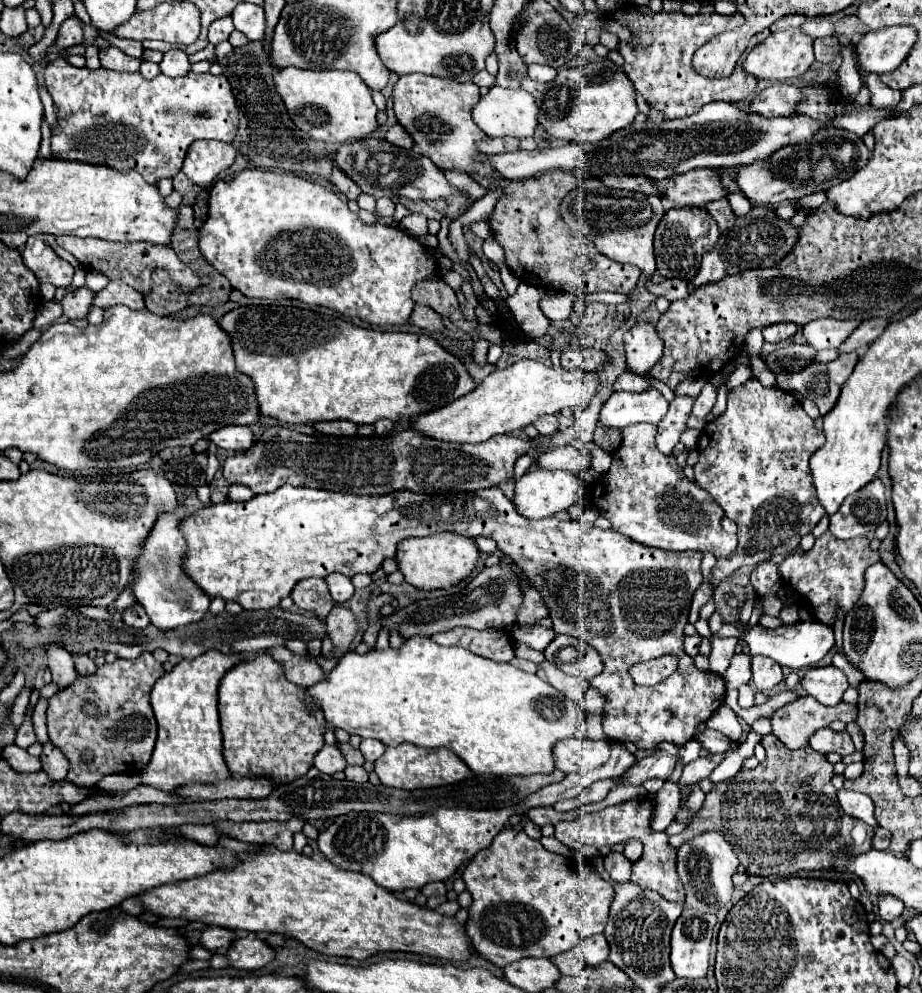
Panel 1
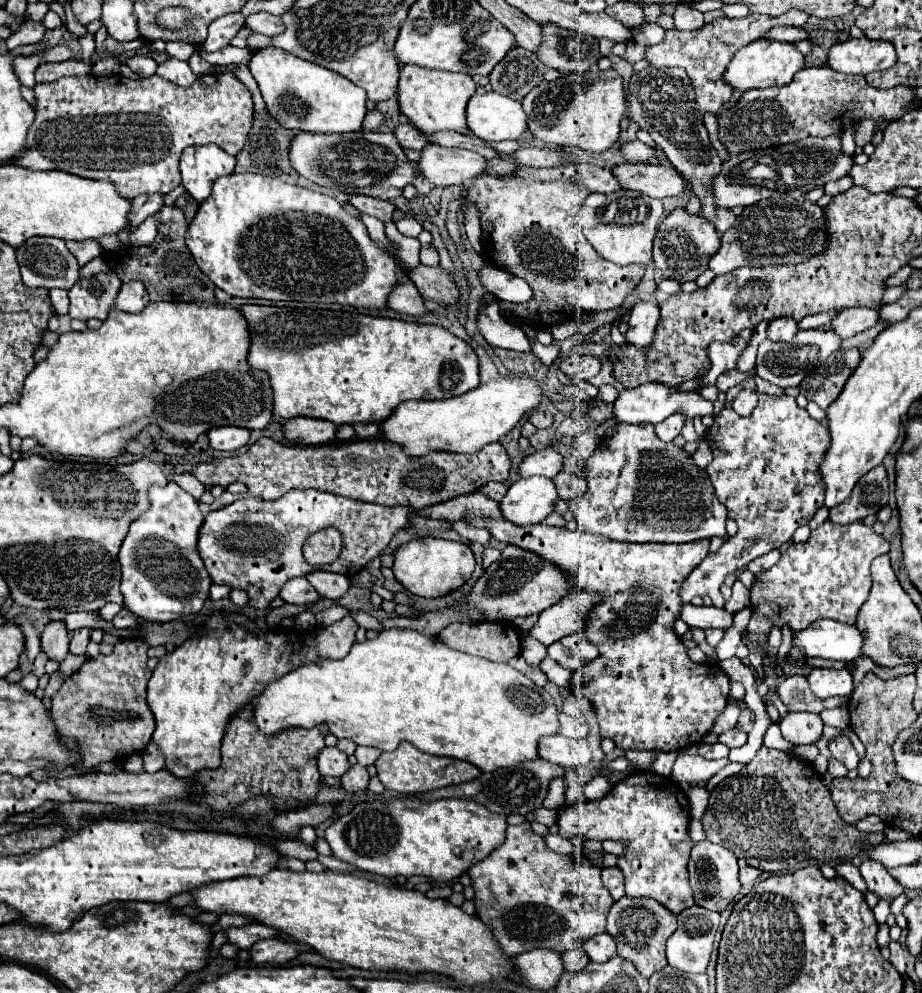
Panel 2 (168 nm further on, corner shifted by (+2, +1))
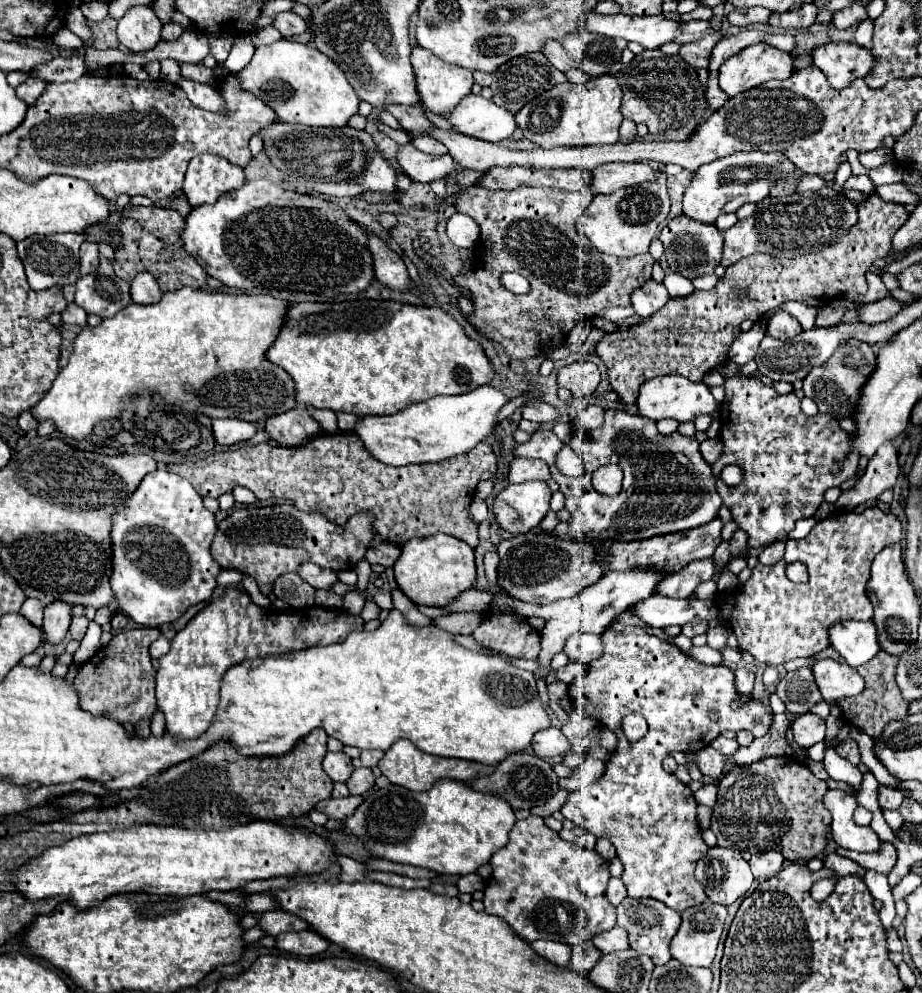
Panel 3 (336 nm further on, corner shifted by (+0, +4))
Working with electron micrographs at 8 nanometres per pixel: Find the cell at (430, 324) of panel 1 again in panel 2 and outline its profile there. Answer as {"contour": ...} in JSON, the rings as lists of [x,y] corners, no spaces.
{"contour":[[[404,271],[404,277],[400,277],[400,285],[396,285],[396,289],[392,289],[392,293],[388,295],[388,307],[398,313],[408,313],[408,315],[426,313],[424,301],[406,271]]]}

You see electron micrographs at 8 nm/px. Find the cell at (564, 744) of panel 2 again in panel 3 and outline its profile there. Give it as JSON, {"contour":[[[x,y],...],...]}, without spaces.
{"contour":[[[546,728],[538,734],[534,734],[532,750],[540,758],[554,758],[554,756],[566,756],[570,752],[572,744],[570,740],[558,730],[558,728]]]}

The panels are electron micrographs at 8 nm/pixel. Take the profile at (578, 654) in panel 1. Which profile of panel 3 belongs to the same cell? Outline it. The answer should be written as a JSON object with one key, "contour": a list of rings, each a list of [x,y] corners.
{"contour":[[[588,632],[572,634],[564,644],[564,652],[570,660],[576,660],[576,662],[582,662],[588,666],[592,660],[602,656],[600,636],[588,634]]]}

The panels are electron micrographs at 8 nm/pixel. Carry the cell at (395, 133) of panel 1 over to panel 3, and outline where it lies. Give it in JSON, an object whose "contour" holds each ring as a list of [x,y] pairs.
{"contour":[[[416,136],[416,138],[412,138],[412,144],[420,152],[426,152],[426,154],[444,154],[444,152],[448,152],[446,146],[442,146],[442,142],[438,142],[432,136]]]}

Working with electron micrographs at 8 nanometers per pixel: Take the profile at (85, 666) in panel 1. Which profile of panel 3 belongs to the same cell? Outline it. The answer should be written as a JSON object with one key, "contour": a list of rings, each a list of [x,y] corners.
{"contour":[[[86,616],[72,618],[72,624],[70,624],[72,640],[82,640],[82,638],[84,638],[84,634],[86,634],[86,628],[88,628],[88,618],[86,618]]]}

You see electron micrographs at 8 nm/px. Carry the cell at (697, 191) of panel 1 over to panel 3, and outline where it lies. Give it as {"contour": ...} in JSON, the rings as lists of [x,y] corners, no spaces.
{"contour":[[[610,162],[606,166],[598,166],[594,170],[592,194],[610,194],[620,188],[636,186],[642,182],[656,182],[658,170],[654,170],[648,162]]]}

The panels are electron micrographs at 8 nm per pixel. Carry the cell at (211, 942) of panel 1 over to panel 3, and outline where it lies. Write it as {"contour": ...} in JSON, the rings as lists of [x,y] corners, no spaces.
{"contour":[[[282,910],[264,912],[258,920],[258,928],[264,930],[268,936],[278,936],[280,932],[294,932],[294,930],[306,930],[308,924],[296,916],[290,916]]]}

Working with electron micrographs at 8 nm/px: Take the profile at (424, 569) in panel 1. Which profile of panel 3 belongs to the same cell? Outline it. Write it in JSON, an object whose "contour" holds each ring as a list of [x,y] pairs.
{"contour":[[[446,534],[412,538],[402,546],[402,554],[394,564],[394,576],[400,590],[412,602],[422,606],[446,606],[460,592],[474,586],[476,582],[474,550],[466,542]]]}

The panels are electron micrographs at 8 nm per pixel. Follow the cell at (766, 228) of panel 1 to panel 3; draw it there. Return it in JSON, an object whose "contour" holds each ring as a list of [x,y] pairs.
{"contour":[[[820,188],[816,192],[768,196],[766,200],[756,204],[756,212],[752,216],[738,220],[730,230],[724,232],[724,254],[720,264],[728,268],[740,258],[752,254],[768,254],[774,258],[798,258],[802,254],[812,254],[838,242],[838,238],[846,234],[856,220],[856,204],[852,210],[852,202],[842,196],[840,188]]]}

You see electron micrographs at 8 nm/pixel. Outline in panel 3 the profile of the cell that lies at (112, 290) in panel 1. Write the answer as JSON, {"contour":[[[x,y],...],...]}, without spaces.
{"contour":[[[142,272],[132,280],[130,296],[132,296],[132,302],[136,302],[136,304],[156,304],[160,300],[162,292],[160,292],[154,276],[148,272]]]}

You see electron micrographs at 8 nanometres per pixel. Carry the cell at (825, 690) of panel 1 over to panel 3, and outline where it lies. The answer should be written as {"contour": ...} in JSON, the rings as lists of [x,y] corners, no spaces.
{"contour":[[[818,660],[812,666],[812,672],[824,700],[842,700],[848,696],[856,696],[864,690],[862,676],[846,662]]]}

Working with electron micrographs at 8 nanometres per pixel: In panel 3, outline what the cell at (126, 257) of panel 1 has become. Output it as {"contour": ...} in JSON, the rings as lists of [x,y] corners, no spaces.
{"contour":[[[84,240],[80,246],[80,272],[90,274],[98,266],[98,246],[94,242]]]}

